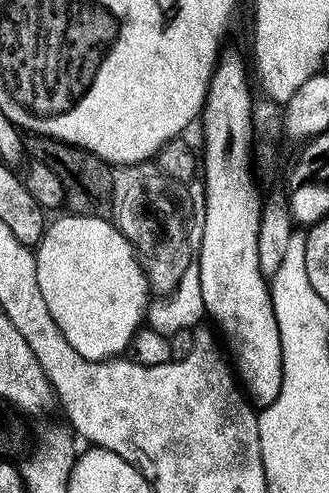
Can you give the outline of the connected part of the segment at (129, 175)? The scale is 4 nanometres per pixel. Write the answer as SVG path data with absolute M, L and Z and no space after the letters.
M150 161L120 165L112 171L112 207L116 228L131 243L146 274L152 295L166 297L181 282L185 269L194 261L193 244L185 222L191 216L190 189L158 170Z

